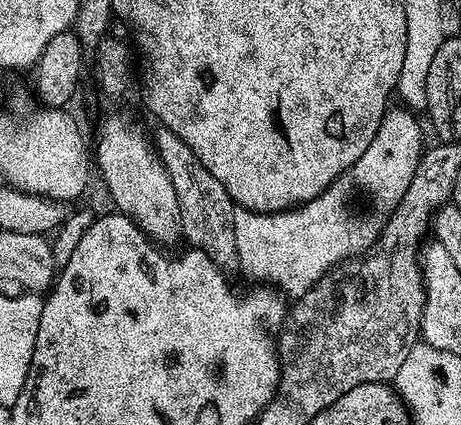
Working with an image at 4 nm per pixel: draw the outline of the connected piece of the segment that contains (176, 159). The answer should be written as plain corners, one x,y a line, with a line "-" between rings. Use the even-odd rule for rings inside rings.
159,127
157,131
154,145
174,184
174,190
178,193
183,239
191,249
201,251
213,260
224,273
236,272
240,267
240,261
234,233
235,202
184,140
170,132
168,127

